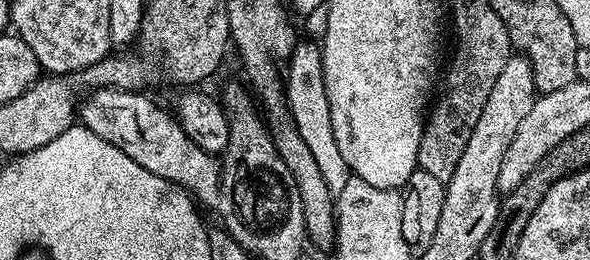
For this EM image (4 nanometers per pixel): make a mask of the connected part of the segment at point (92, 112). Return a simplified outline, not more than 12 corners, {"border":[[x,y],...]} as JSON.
{"border":[[116,87],[89,92],[81,126],[148,173],[190,180],[171,112]]}

